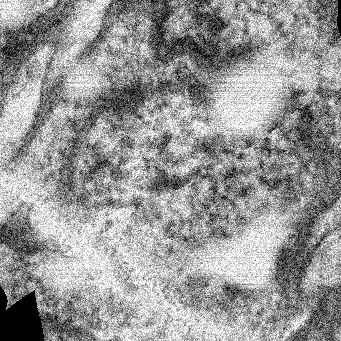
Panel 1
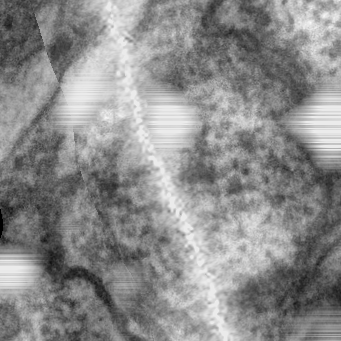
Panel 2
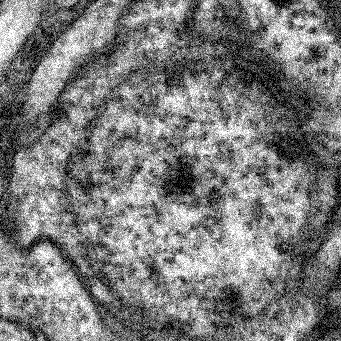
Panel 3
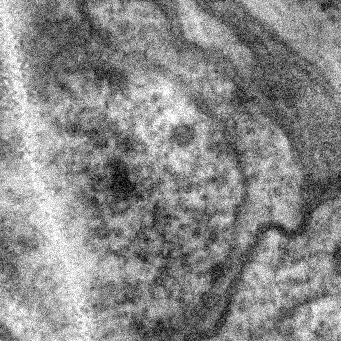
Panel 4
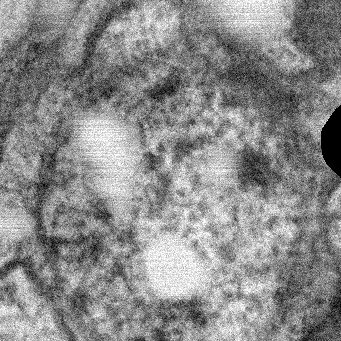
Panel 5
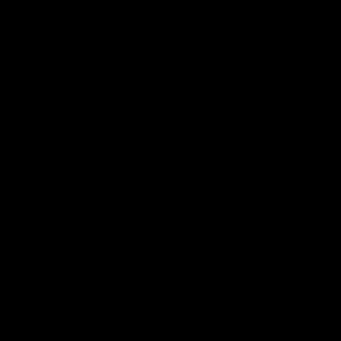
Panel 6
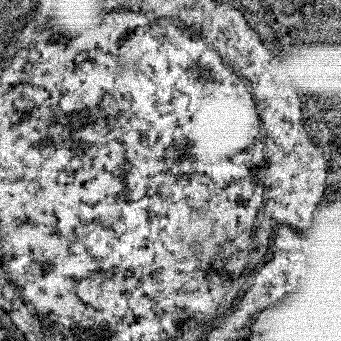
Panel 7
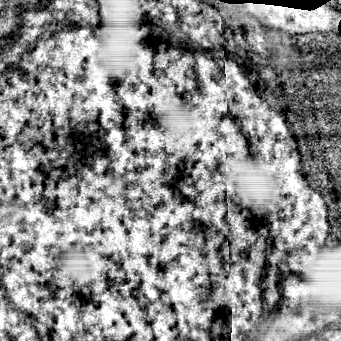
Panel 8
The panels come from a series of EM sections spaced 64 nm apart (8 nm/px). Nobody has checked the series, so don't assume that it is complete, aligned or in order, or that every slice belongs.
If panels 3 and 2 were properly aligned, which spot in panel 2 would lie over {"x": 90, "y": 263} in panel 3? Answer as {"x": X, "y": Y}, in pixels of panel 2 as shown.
{"x": 124, "y": 299}

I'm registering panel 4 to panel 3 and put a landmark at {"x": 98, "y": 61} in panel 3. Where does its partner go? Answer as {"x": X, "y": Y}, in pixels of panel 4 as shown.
{"x": 190, "y": 56}

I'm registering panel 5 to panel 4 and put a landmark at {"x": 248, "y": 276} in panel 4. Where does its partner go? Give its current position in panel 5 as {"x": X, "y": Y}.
{"x": 48, "y": 309}

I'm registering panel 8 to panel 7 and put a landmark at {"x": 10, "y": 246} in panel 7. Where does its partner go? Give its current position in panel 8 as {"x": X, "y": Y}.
{"x": 17, "y": 272}

